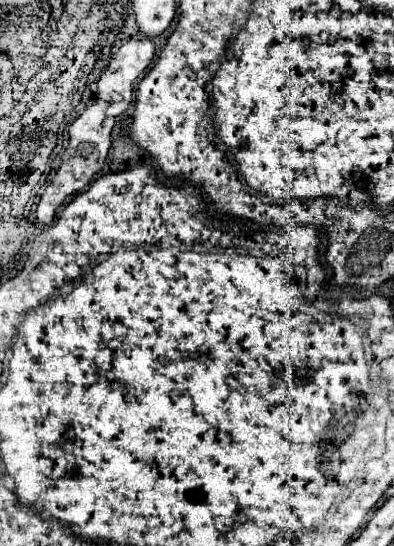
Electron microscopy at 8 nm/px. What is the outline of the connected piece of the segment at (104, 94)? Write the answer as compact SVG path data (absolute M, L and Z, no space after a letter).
M129 40L119 46L97 82L97 96L109 102L109 114L123 114L133 100L133 82L155 58L151 40Z

